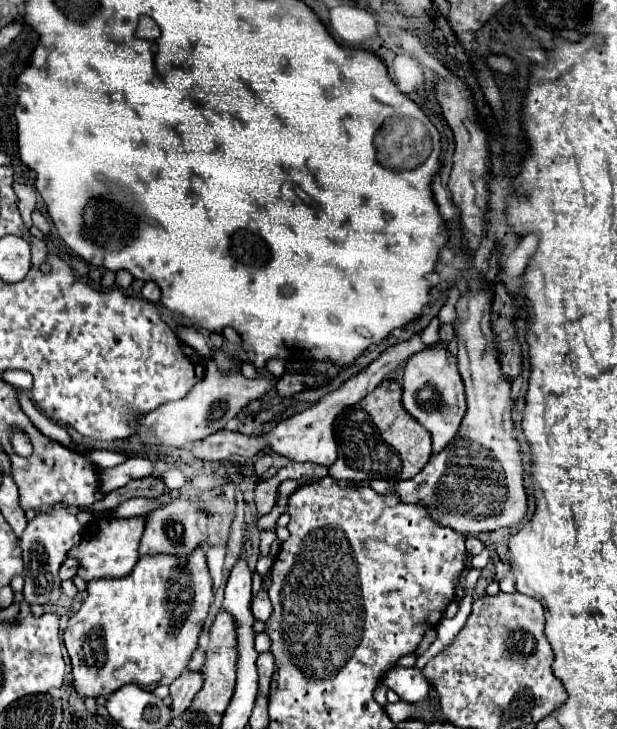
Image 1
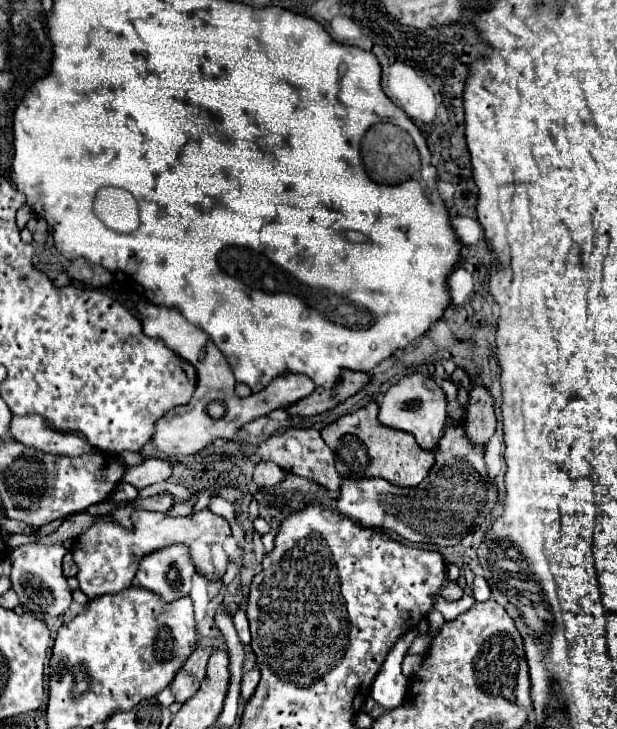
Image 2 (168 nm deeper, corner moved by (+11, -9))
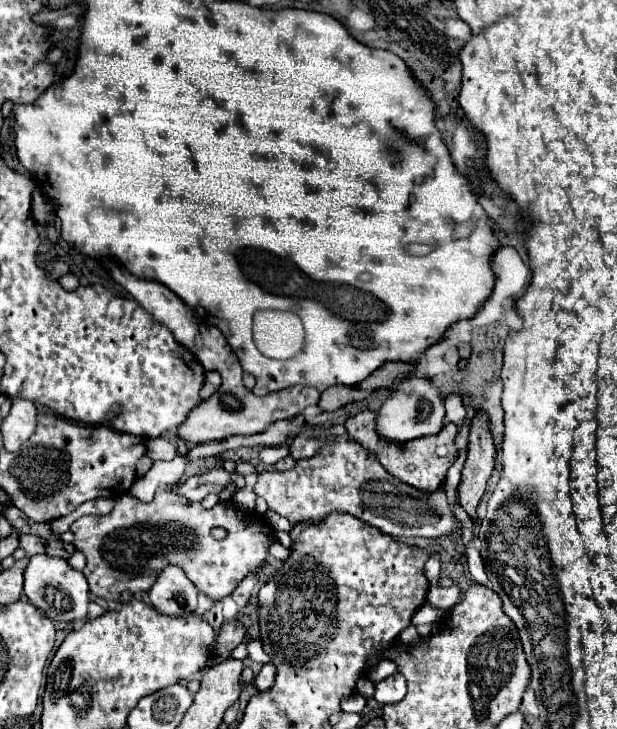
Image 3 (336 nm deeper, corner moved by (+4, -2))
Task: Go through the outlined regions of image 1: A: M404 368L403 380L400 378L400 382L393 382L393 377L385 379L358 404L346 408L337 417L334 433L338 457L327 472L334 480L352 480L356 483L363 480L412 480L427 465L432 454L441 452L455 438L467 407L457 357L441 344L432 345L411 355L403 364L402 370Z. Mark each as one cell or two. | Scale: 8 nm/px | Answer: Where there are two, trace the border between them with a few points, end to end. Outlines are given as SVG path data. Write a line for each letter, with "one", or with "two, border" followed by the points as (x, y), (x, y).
A: two, border (400, 381), (400, 401), (402, 407), (428, 431), (432, 453)

